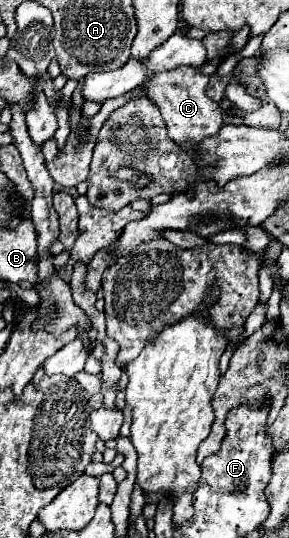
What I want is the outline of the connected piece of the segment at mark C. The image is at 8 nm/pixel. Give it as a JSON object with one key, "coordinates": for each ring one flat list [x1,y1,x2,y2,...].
{"coordinates":[[196,67,162,71,162,73,150,75,142,83,142,87,146,89,146,97,160,109,160,113,166,121,170,139,176,141,178,145,182,145,182,149,190,157,196,155,198,145,204,137,218,133,218,129,222,127,222,111,220,111,218,103,206,95,206,85,208,85,208,77,198,73]]}

